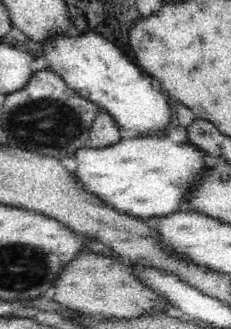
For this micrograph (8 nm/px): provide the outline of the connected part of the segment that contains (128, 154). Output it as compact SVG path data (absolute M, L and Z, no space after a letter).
M165 135L121 139L118 143L102 149L80 148L74 154L78 165L73 176L77 177L78 182L82 182L86 191L91 191L94 195L98 195L98 198L105 199L114 210L142 219L161 219L174 213L188 212L193 188L196 190L197 186L206 180L204 175L210 171L210 162L204 150L198 149L191 142L178 145Z

